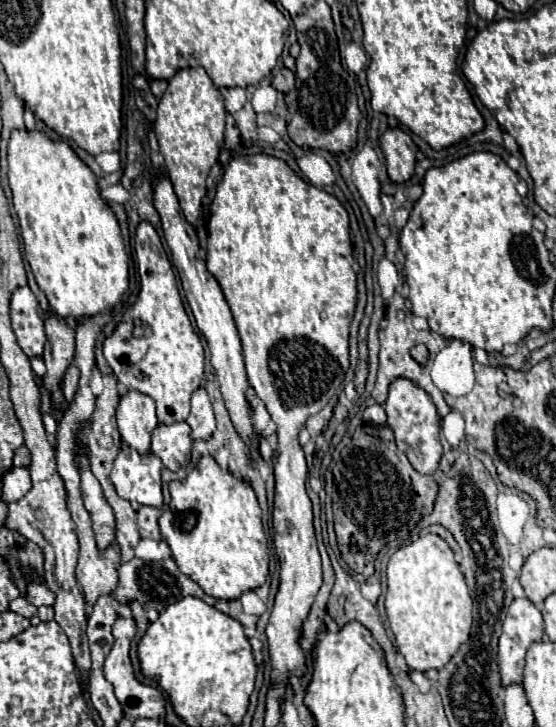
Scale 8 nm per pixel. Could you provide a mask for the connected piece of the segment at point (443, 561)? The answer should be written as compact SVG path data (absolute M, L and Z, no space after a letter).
M425 534L389 558L387 580L385 610L399 654L403 654L411 670L427 672L429 668L443 668L459 652L459 646L469 640L473 620L473 600L453 550L441 536Z

